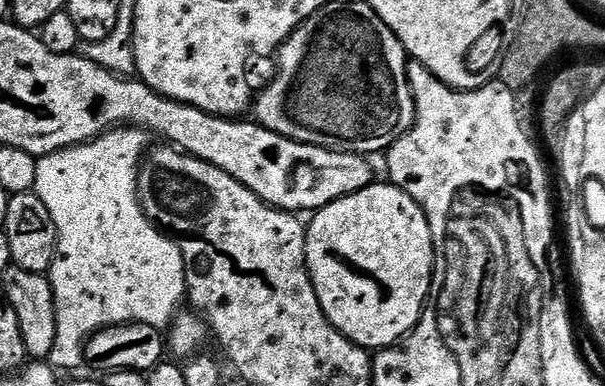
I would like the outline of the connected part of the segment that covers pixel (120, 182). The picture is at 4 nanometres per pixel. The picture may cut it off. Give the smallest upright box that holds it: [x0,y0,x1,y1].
[33,127,187,367]

